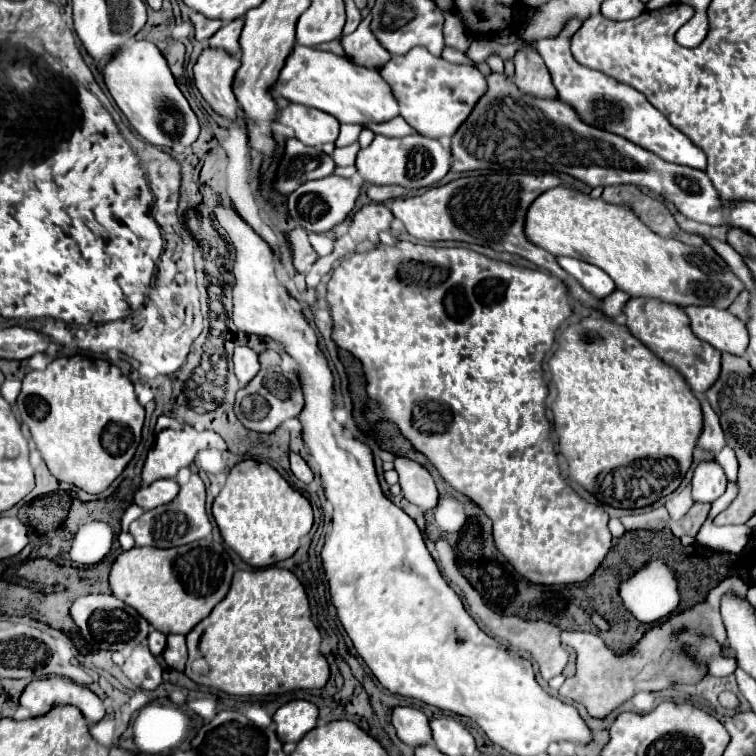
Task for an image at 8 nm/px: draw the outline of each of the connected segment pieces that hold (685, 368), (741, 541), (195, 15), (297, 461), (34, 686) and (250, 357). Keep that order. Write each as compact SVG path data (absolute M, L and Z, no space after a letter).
M631 298L625 306L625 324L631 334L641 340L651 352L655 352L665 364L683 374L693 392L705 392L719 376L721 370L721 352L699 340L689 326L689 318L675 304L665 304L649 298Z
M707 518L697 534L697 542L713 550L725 550L737 554L745 548L749 534L751 530L747 526L715 526L713 520Z
M191 12L189 18L191 18L193 26L195 26L195 38L199 42L211 38L223 26L221 20L207 20L207 16L199 16L199 12Z
M289 452L289 462L291 462L291 472L293 472L301 482L309 484L309 482L313 480L313 472L311 472L311 468L305 464L305 460L303 460L299 454Z
M45 678L31 682L21 694L21 706L25 706L31 716L47 714L57 704L77 706L89 724L99 722L105 716L103 700L93 694L87 686L75 684L67 678Z
M237 346L233 354L233 366L235 366L235 376L239 380L239 386L243 388L259 372L259 354L249 346Z

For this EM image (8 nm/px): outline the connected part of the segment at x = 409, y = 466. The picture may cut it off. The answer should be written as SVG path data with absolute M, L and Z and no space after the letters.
M395 458L395 470L399 472L399 484L403 490L403 496L423 508L433 510L437 506L437 486L433 476L417 462L409 458Z

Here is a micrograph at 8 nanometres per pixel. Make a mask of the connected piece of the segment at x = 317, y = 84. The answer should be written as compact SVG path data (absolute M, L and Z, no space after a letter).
M299 44L287 58L279 80L271 90L285 96L289 102L323 110L335 116L341 124L383 124L399 116L399 102L377 70L367 70L353 64L345 56L335 56L331 52L321 52Z

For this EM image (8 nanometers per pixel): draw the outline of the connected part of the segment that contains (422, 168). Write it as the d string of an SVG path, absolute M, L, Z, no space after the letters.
M377 134L367 148L359 150L355 166L365 182L379 184L379 186L401 184L409 190L421 190L437 184L449 172L451 152L445 150L439 140L425 138L425 136L389 138L389 136Z

